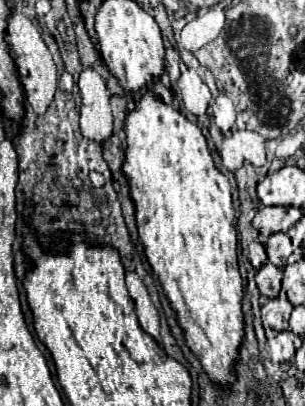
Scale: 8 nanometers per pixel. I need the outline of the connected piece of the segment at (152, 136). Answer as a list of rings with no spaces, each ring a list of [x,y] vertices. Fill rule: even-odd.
[[[147,91],[141,95],[141,99],[135,103],[135,107],[131,111],[127,111],[127,117],[125,117],[125,161],[123,161],[123,173],[125,173],[125,179],[129,183],[129,195],[131,195],[131,201],[135,203],[135,219],[137,219],[137,229],[139,229],[139,239],[145,247],[145,257],[153,269],[153,273],[157,275],[159,283],[163,285],[163,291],[165,295],[169,297],[171,301],[171,307],[175,309],[175,315],[177,315],[177,321],[179,325],[183,327],[183,333],[185,333],[185,343],[189,345],[189,349],[201,359],[201,365],[205,369],[205,373],[215,381],[215,383],[221,383],[221,385],[227,385],[227,383],[233,383],[233,361],[237,359],[237,349],[241,345],[241,339],[243,339],[243,313],[241,313],[241,297],[243,297],[243,281],[241,281],[241,275],[239,275],[239,269],[237,269],[237,229],[235,229],[235,209],[233,209],[233,201],[231,201],[231,185],[229,185],[229,179],[215,167],[213,163],[213,157],[209,153],[209,147],[207,147],[207,141],[201,133],[201,129],[191,123],[181,111],[177,111],[175,107],[163,103],[163,99],[159,95],[155,95],[153,91]]]

